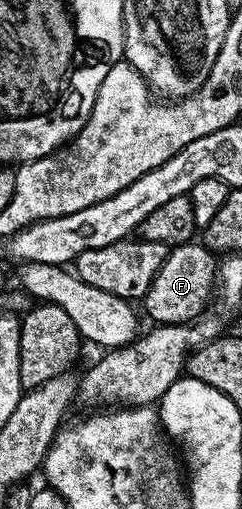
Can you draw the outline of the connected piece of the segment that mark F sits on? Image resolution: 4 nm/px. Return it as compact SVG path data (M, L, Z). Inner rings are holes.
M178 245L169 248L168 258L162 263L158 275L154 275L154 283L150 283L142 305L156 325L186 325L195 321L213 300L217 280L218 261L207 245Z

